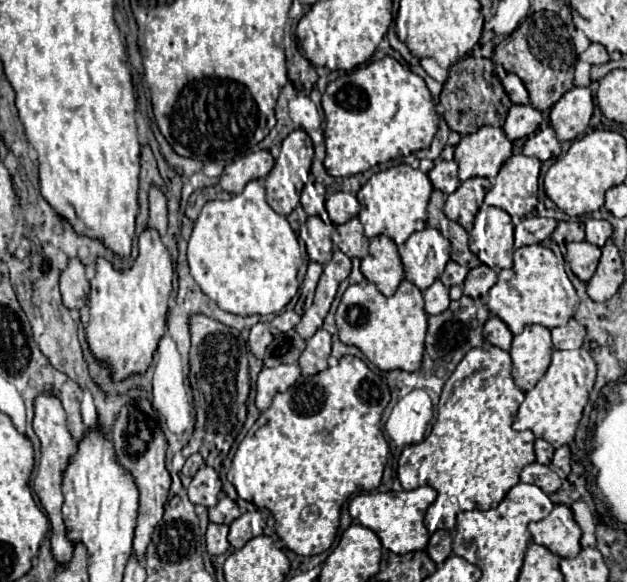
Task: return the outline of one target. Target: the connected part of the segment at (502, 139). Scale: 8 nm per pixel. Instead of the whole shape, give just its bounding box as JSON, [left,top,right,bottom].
[454,126,512,182]

